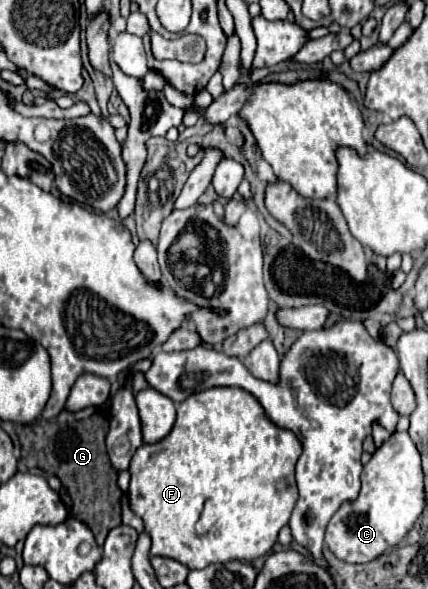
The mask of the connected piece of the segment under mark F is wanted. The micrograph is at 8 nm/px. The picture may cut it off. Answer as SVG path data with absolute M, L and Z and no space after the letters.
M212 387L212 389L204 389L200 393L190 395L188 399L184 399L178 405L178 419L176 419L174 429L170 431L170 435L164 437L158 443L152 443L152 445L144 443L142 447L138 447L138 451L134 453L132 463L130 463L130 475L132 475L132 479L130 479L130 509L138 517L142 517L144 523L146 523L146 533L152 539L150 555L176 559L182 565L186 565L188 569L204 569L210 563L226 563L226 561L232 561L232 559L252 561L256 557L266 555L272 549L272 545L276 543L280 529L284 525L288 525L290 513L292 513L292 509L298 501L294 467L296 467L296 461L298 461L300 455L302 455L300 439L292 431L274 425L268 419L264 407L258 403L258 399L252 393L248 393L240 387Z

